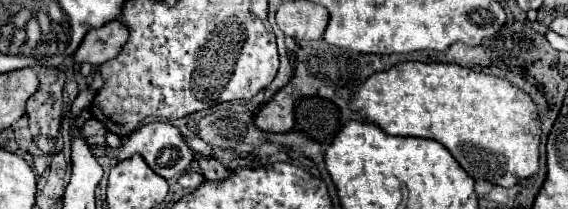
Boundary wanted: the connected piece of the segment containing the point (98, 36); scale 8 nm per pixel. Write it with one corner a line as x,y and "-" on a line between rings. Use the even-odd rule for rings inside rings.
110,20
102,28
94,28
84,36
80,48
74,54
74,60
78,64
90,62
94,66
100,66
110,58
114,58
114,54
118,54
126,38
128,38
128,28
122,26
120,20

